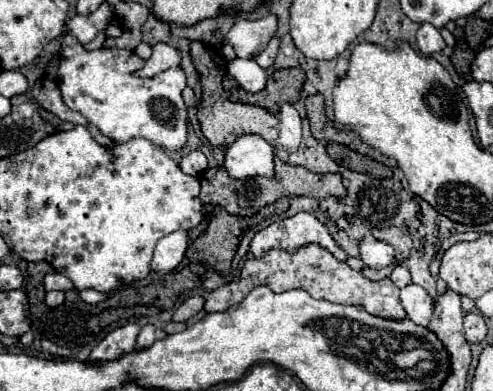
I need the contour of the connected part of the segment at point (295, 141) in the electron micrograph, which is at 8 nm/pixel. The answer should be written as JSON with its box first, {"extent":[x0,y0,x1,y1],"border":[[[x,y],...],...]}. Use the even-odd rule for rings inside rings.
{"extent":[276,103,302,153],"border":[[[290,103],[280,107],[278,119],[280,119],[280,135],[276,139],[276,149],[286,149],[288,153],[294,153],[300,147],[302,139],[302,119]]]}

